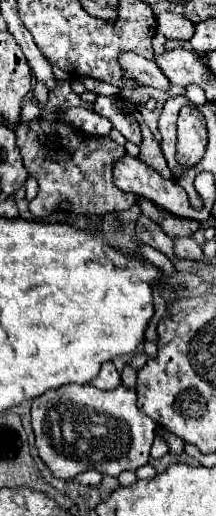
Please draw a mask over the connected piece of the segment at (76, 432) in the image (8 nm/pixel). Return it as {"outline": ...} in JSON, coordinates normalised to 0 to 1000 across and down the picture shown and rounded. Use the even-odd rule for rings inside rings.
{"outline":[[[315,742],[296,750],[213,758],[204,766],[148,777],[148,828],[194,893],[250,924],[315,932],[361,917],[417,909],[546,924],[565,913],[630,913],[639,905],[676,901],[694,890],[722,820],[630,789],[630,758],[574,750],[574,742],[556,742],[556,750],[537,750],[528,758],[463,758],[417,742]]]}

